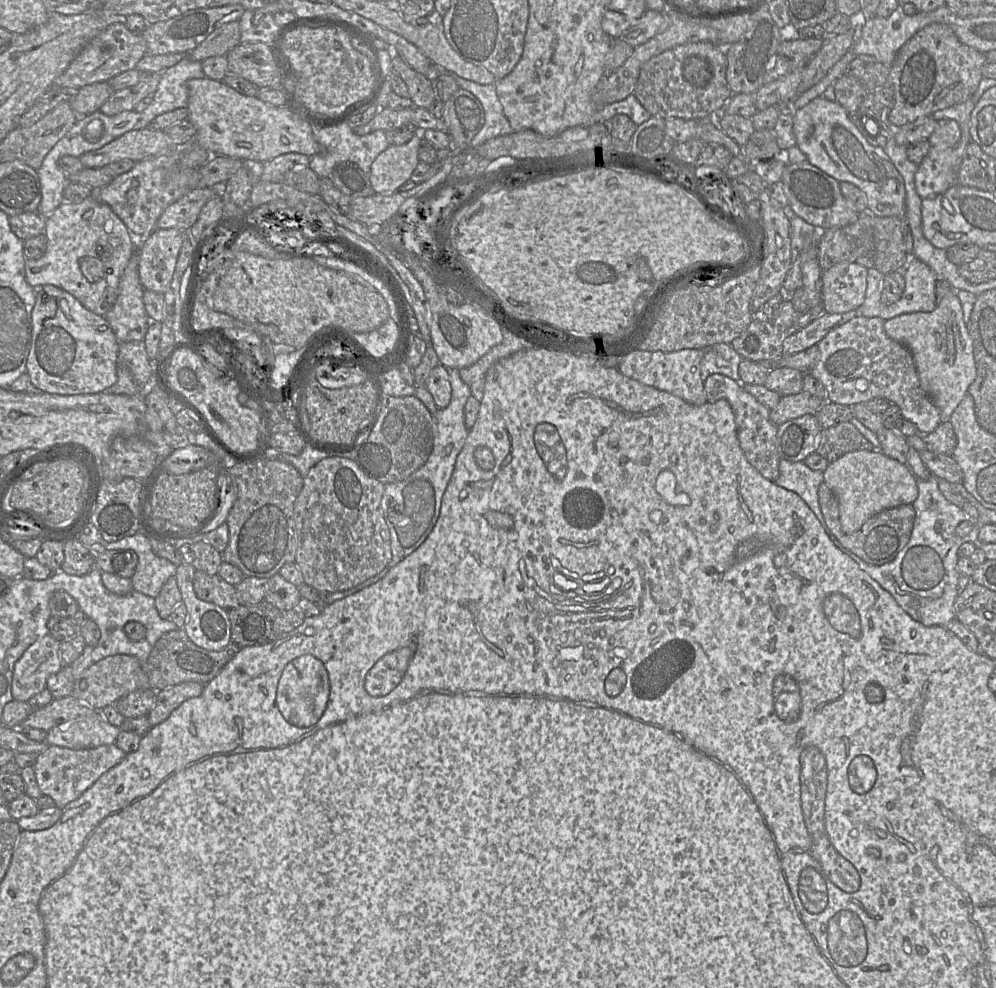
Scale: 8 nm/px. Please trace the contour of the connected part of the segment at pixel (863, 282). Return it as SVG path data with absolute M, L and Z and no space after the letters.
M841 262L822 271L822 304L830 314L858 309L865 301L868 269L856 263Z

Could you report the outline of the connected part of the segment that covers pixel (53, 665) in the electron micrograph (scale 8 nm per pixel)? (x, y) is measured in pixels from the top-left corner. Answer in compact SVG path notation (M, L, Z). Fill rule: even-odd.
M50 634L29 646L14 665L13 699L28 702L46 688L47 679L63 667L60 642Z

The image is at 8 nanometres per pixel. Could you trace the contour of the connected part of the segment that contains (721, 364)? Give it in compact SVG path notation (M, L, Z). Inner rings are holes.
M717 343L703 349L705 349L705 352L700 365L703 382L712 374L722 374L735 380L742 388L746 385L738 372L739 364L743 358L731 344Z

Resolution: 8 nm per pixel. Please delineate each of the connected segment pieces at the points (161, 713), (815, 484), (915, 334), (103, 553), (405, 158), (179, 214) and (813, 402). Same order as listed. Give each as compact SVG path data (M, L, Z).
M187 681L162 691L156 691L156 703L147 715L151 727L166 720L184 701L200 696L204 686L200 682Z
M781 458L779 475L774 482L778 486L795 492L808 505L827 531L828 527L818 498L818 488L823 481L824 474L822 471L810 469L803 461L792 462Z
M956 291L947 294L932 312L896 316L884 322L884 329L888 337L911 352L921 387L938 408L941 421L949 422L977 376L972 338Z
M104 546L88 547L95 564L108 573L124 578L131 578L138 563L138 556L133 550L109 550Z
M416 133L407 143L390 145L373 161L369 180L374 193L392 194L406 183L418 165L418 150L422 133Z
M195 188L169 205L157 221L157 228L188 231L198 219L203 206L217 194L216 188Z
M808 392L782 396L779 403L770 410L770 420L777 426L806 414L815 414L828 400L821 400Z

